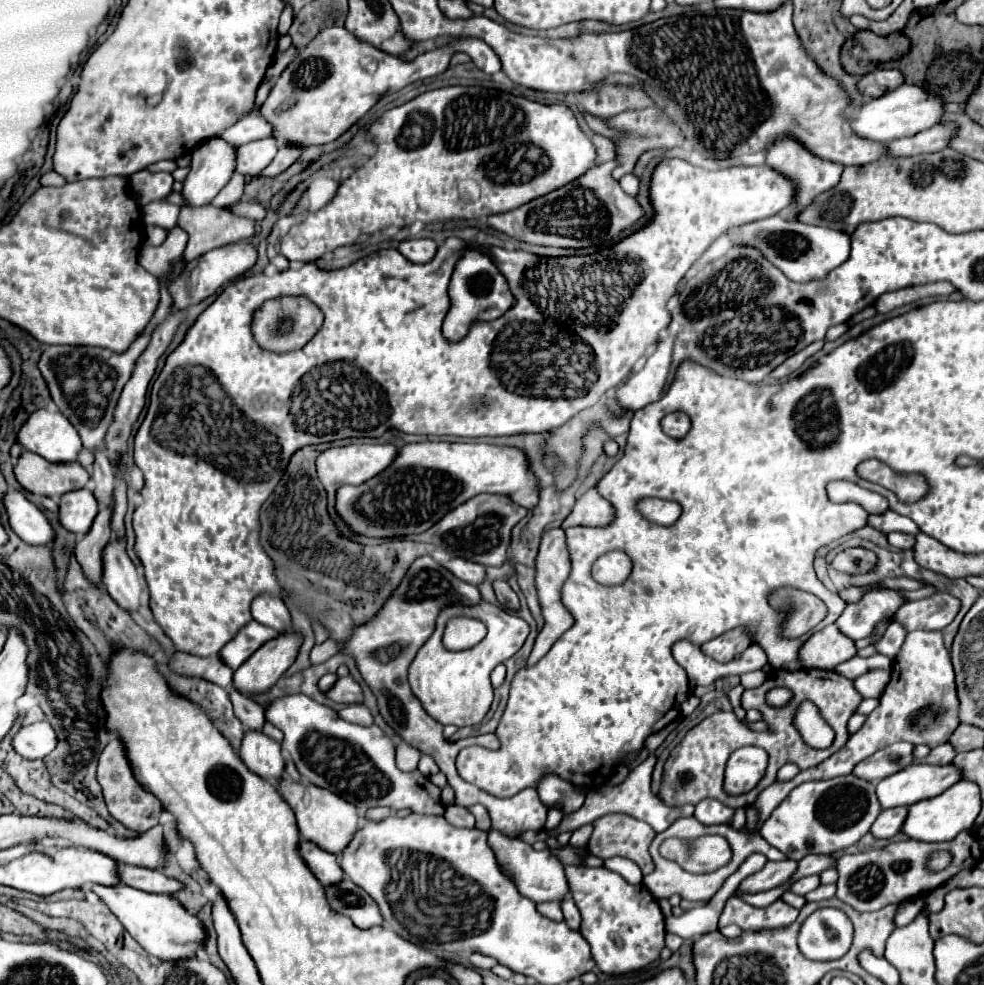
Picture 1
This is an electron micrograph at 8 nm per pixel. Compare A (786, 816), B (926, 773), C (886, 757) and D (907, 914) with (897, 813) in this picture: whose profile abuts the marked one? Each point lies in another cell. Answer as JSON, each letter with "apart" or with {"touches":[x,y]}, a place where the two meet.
{"A":{"touches":[875,820]},"B":{"touches":[895,806]},"C":"apart","D":"apart"}

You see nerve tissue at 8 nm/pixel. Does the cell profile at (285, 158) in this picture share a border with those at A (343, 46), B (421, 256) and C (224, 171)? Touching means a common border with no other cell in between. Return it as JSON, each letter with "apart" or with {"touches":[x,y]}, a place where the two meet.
{"A":{"touches":[291,144]},"B":"apart","C":"apart"}

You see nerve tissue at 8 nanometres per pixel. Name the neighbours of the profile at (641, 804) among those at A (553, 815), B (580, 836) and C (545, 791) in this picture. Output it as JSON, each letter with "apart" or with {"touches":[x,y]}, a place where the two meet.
{"A":{"touches":[558,826]},"B":{"touches":[581,826]},"C":{"touches":[578,809]}}

